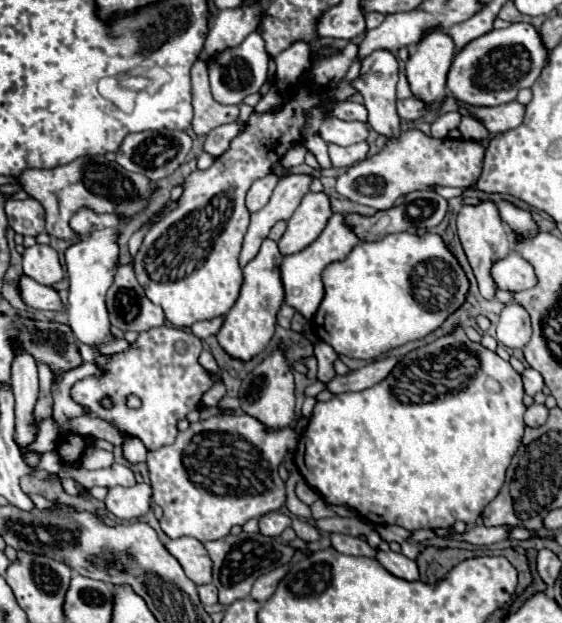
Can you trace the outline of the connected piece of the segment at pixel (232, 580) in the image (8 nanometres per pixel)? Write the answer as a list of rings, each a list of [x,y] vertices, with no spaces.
[[[241,532],[239,536],[227,534],[219,540],[203,542],[203,546],[213,560],[213,584],[219,590],[219,604],[223,604],[223,606],[229,606],[235,600],[247,598],[253,582],[259,576],[263,576],[279,566],[289,564],[295,554],[295,548],[291,548],[275,538],[269,538],[263,534],[249,534],[249,532]]]

